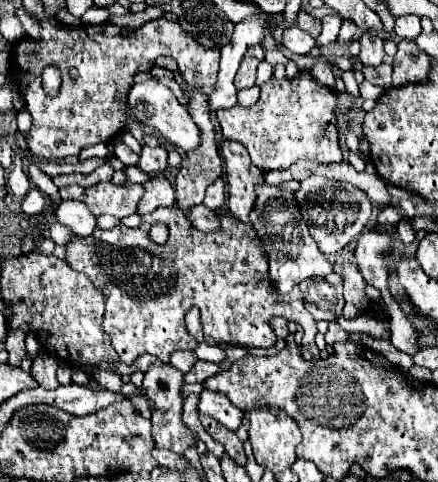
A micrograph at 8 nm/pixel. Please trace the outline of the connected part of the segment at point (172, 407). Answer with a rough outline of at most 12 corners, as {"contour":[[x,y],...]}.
{"contour":[[151,364],[155,446],[183,454],[195,432],[181,422],[183,372]]}

